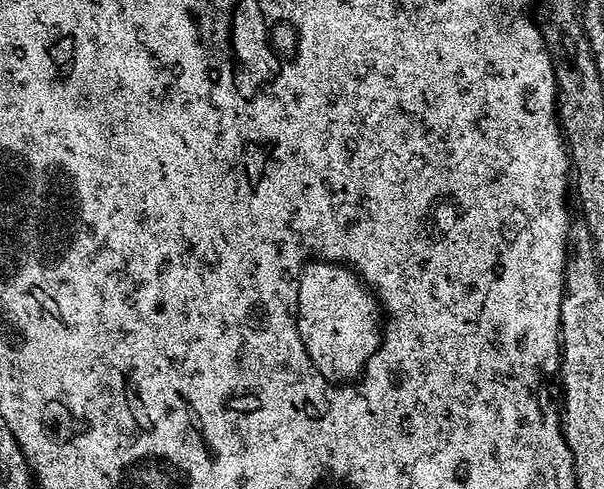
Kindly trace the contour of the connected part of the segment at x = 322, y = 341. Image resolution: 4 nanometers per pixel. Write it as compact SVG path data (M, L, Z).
M315 259L306 265L300 275L297 296L297 333L303 339L308 357L326 381L340 384L358 378L364 372L371 355L381 345L383 311L376 294L347 265Z

